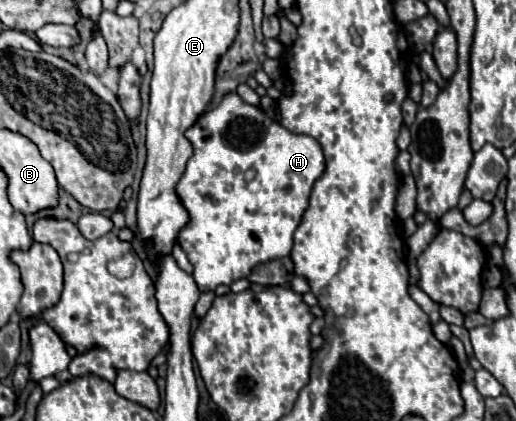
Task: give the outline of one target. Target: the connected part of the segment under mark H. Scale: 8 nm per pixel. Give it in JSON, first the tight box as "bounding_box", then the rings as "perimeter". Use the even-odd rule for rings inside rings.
{"bounding_box":[175,92,325,292],"perimeter":[[[237,92],[225,94],[223,100],[221,100],[217,106],[207,108],[207,110],[197,118],[197,122],[185,132],[185,136],[187,136],[187,140],[189,140],[191,146],[193,146],[193,156],[191,156],[189,162],[187,162],[185,174],[183,174],[181,180],[175,184],[175,194],[179,196],[181,204],[185,206],[187,214],[189,214],[189,222],[179,230],[177,242],[179,242],[179,246],[183,248],[183,252],[187,254],[189,262],[193,264],[193,278],[195,278],[199,290],[201,290],[201,292],[213,292],[213,290],[215,290],[217,286],[221,286],[221,284],[227,284],[227,286],[229,286],[231,282],[235,282],[235,280],[239,280],[239,278],[247,278],[247,276],[251,274],[251,270],[253,270],[257,264],[265,264],[265,262],[271,262],[271,260],[277,260],[277,258],[285,258],[285,256],[291,252],[291,248],[293,248],[293,232],[295,232],[295,228],[297,228],[299,222],[301,222],[301,214],[305,212],[305,206],[307,206],[307,202],[309,202],[309,194],[311,194],[313,182],[315,182],[315,180],[323,174],[323,170],[325,170],[325,156],[323,156],[323,150],[321,150],[321,146],[319,146],[319,142],[317,142],[315,138],[305,136],[305,134],[293,134],[293,132],[285,130],[279,122],[271,120],[259,106],[253,106],[253,104],[243,102],[243,100],[239,98]],[[251,166],[257,170],[257,176],[255,176],[251,182],[247,182],[247,180],[243,178],[243,174],[245,174],[245,170],[251,168]]]}

